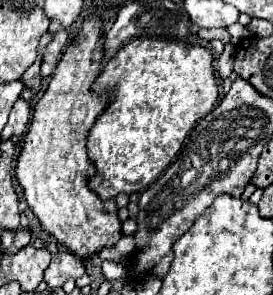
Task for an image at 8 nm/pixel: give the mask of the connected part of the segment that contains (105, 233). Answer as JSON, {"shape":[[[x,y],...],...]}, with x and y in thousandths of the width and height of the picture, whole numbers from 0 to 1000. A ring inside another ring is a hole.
{"shape":[[[337,54],[234,176],[161,325],[132,346],[125,400],[59,563],[59,603],[88,637],[95,685],[161,780],[293,875],[330,875],[381,834],[418,834],[447,807],[425,685],[366,678],[359,658],[315,631],[322,603],[344,590],[344,556],[315,515],[315,461],[396,346],[337,319],[337,278],[381,210],[359,136],[366,75],[359,54]]]}

